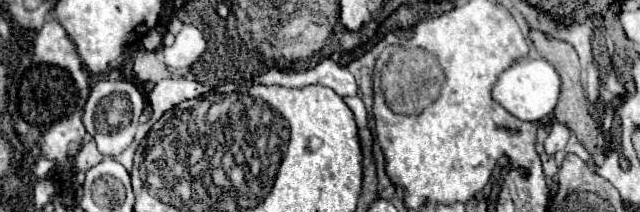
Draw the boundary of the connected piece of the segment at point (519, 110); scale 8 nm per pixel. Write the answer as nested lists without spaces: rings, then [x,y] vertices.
[[[518,58],[512,66],[508,66],[498,76],[498,80],[492,88],[494,102],[498,102],[502,108],[506,108],[518,120],[528,120],[528,122],[536,122],[536,120],[542,120],[544,116],[552,114],[554,106],[558,102],[558,94],[560,94],[560,76],[556,74],[554,66],[550,62],[546,62],[544,58],[536,58],[536,60]]]

